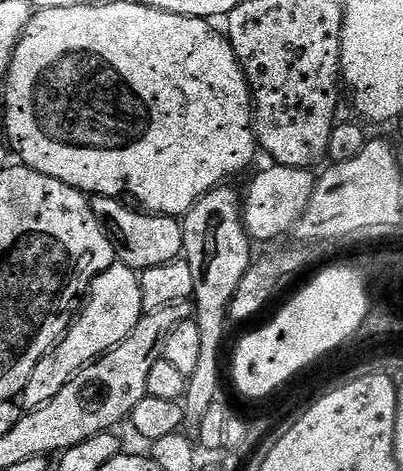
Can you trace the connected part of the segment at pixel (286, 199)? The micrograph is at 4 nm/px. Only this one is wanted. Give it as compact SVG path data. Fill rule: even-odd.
M278 164L268 165L268 170L263 170L251 182L247 194L242 195L241 205L243 207L243 227L251 237L252 243L271 242L282 234L290 235L293 228L298 224L299 217L309 208L309 200L313 196L313 188L317 181L316 175L305 166L281 166Z

